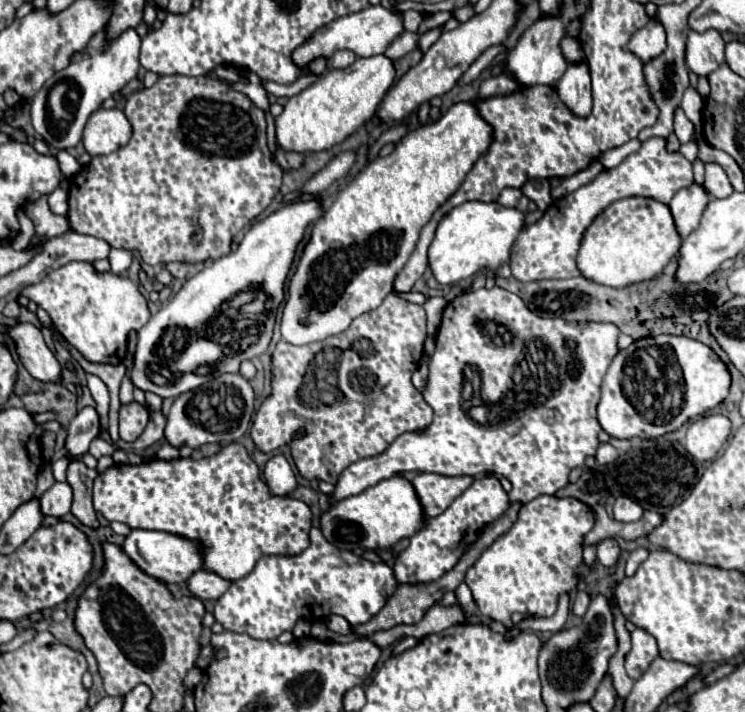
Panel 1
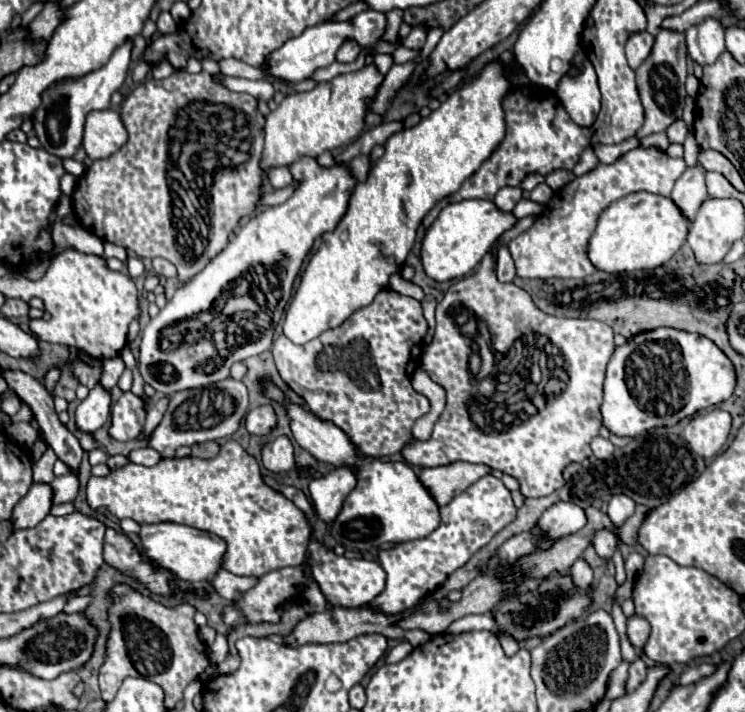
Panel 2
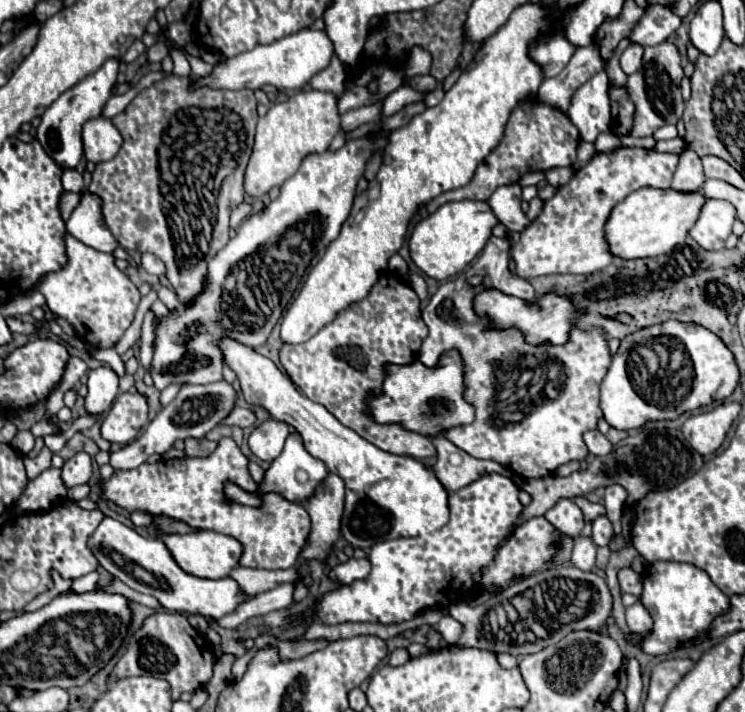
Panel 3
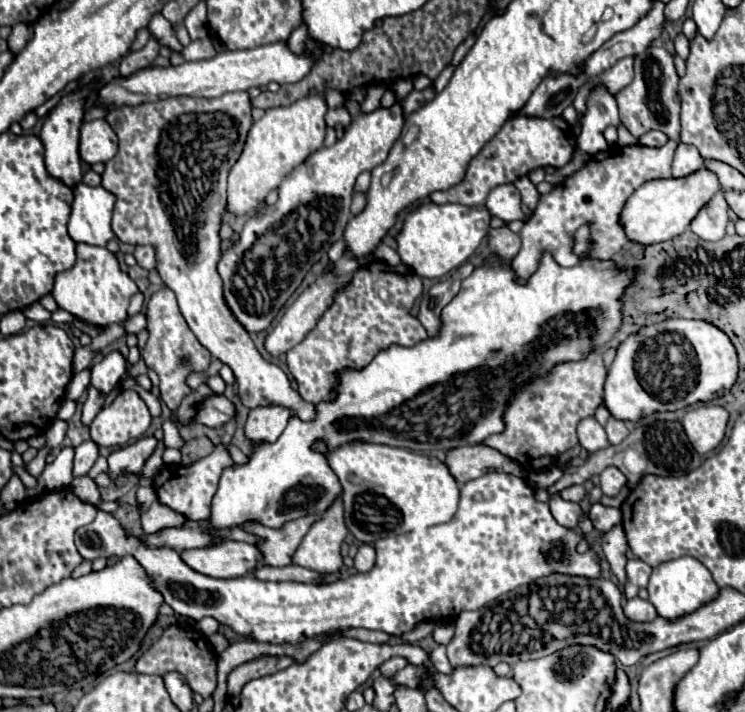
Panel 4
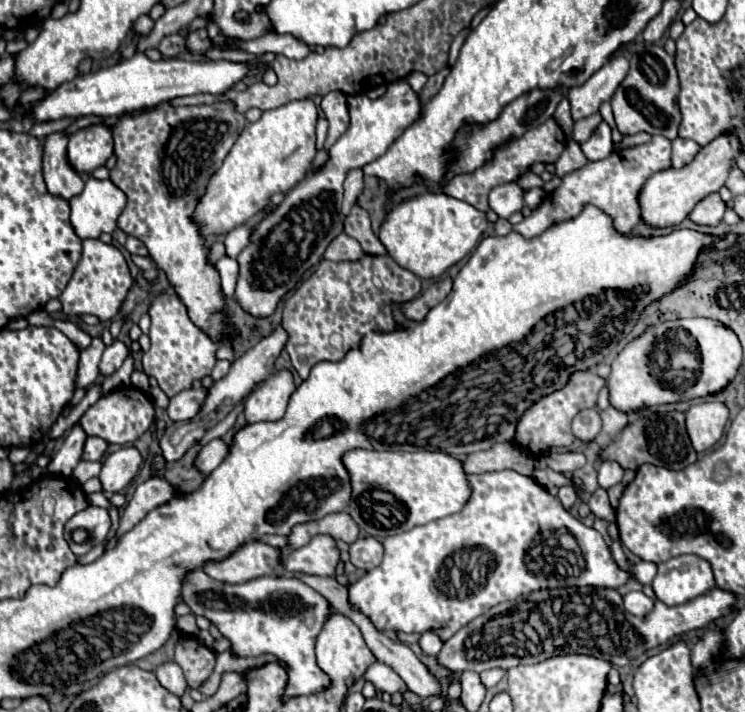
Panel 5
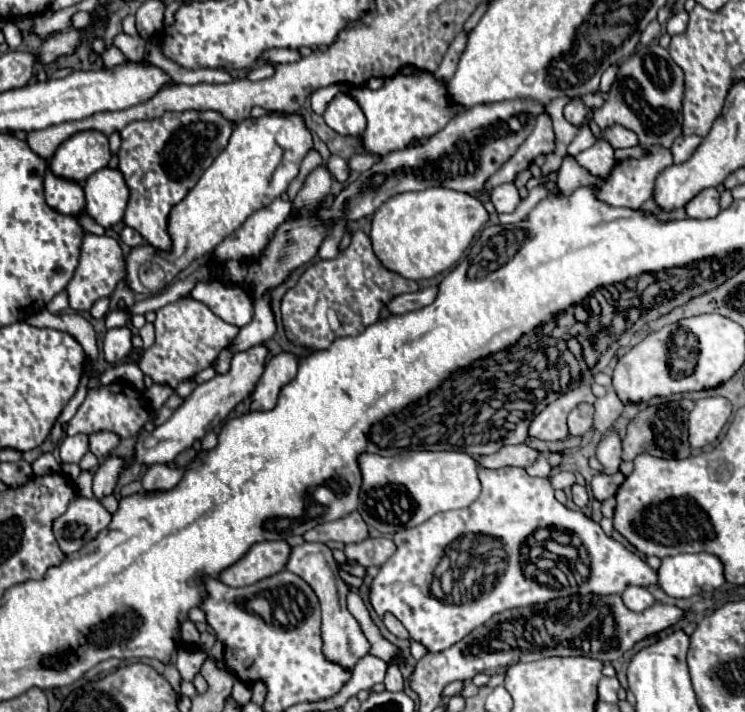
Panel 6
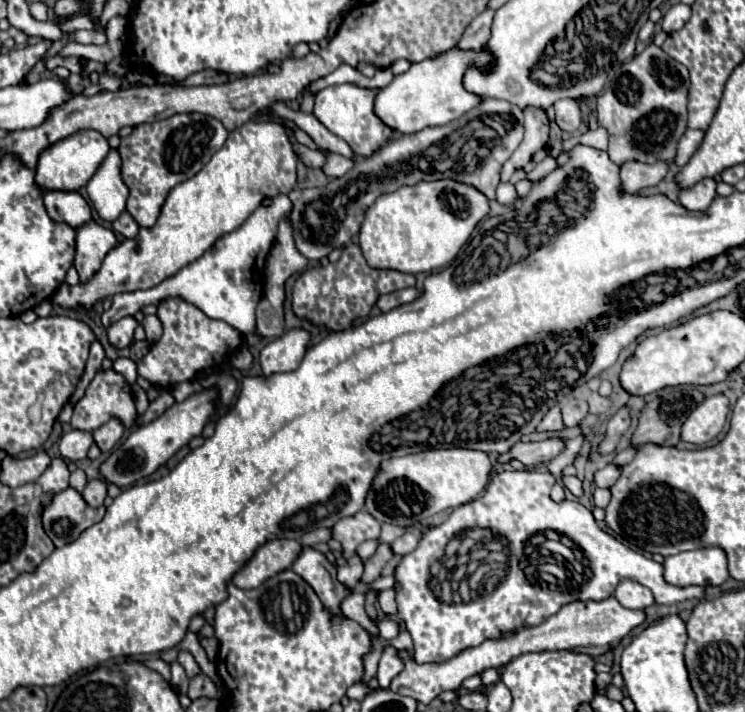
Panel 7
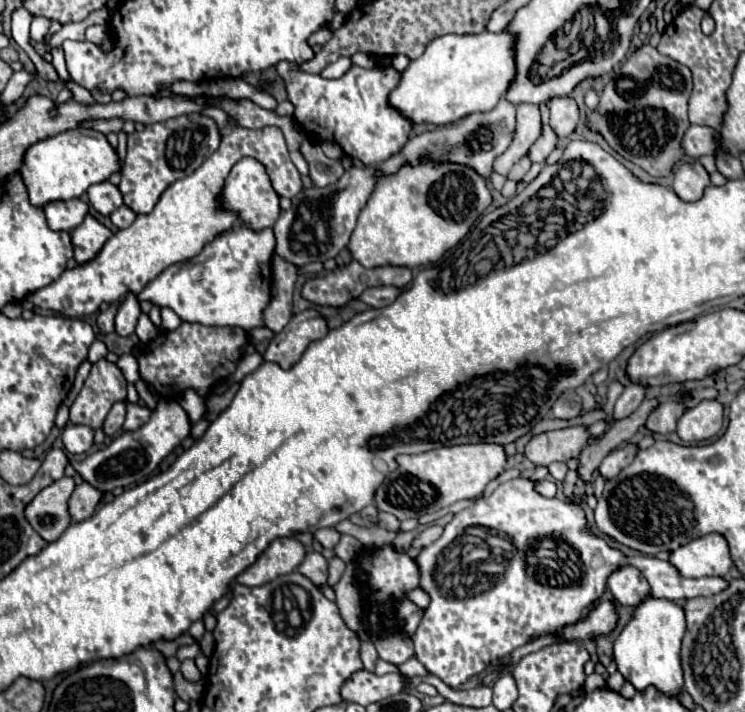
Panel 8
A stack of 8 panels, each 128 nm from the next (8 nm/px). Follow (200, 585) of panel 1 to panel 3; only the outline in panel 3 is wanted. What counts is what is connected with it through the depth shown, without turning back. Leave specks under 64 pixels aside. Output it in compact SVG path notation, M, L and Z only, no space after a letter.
M296 562L292 568L286 568L286 570L260 570L260 568L236 566L232 570L230 578L234 578L244 592L248 592L250 596L256 596L256 594L268 592L284 582L294 584L298 580L300 566L302 566L302 562Z

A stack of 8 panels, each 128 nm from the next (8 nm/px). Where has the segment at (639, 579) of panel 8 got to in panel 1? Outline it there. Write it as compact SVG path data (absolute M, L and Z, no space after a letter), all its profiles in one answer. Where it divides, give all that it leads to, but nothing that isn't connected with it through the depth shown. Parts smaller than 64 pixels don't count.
M636 628L632 634L632 650L626 656L626 672L630 678L640 678L648 664L658 656L658 646L656 640L644 632L642 628Z

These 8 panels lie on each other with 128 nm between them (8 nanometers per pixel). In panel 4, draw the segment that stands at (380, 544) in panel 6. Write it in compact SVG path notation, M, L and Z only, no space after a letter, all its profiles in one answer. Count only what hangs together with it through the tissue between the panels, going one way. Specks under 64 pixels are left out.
M360 544L354 556L354 568L358 572L368 572L376 564L376 550L370 544Z

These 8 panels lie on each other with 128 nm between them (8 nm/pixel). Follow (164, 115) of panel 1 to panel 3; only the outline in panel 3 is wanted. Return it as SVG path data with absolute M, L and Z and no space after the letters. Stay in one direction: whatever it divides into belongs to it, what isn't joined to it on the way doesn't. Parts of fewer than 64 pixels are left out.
M168 76L160 82L154 82L150 88L142 90L128 106L124 112L116 114L112 118L112 124L118 128L118 132L122 134L124 142L120 152L108 160L108 162L100 162L96 164L96 170L92 172L92 182L90 182L90 192L98 194L102 198L102 212L106 218L106 224L110 228L110 232L114 234L114 238L118 240L118 244L126 250L140 250L140 252L152 252L156 254L164 266L166 266L166 278L170 280L172 288L178 294L178 300L182 306L188 306L196 296L200 296L200 292L204 290L204 280L208 274L208 260L216 256L216 252L228 242L228 218L232 208L236 208L236 204L244 202L244 192L242 192L242 182L244 182L244 170L246 164L250 160L252 154L252 144L254 144L254 130L256 130L256 98L254 92L216 92L210 88L200 88L196 92L188 92L188 78L180 78L180 76Z

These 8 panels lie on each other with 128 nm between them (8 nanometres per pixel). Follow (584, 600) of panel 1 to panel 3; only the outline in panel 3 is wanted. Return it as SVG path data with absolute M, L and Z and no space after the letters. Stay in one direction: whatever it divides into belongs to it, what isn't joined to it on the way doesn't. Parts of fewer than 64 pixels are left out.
M576 536L572 550L572 564L584 572L590 572L596 562L596 544L590 536Z

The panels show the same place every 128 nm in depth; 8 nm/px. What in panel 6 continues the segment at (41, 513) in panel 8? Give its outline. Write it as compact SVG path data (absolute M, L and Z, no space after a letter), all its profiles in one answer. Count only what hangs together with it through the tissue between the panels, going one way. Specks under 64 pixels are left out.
M76 496L76 500L68 504L68 510L52 524L60 550L64 554L80 550L88 540L92 540L110 524L110 518L110 512L96 498Z

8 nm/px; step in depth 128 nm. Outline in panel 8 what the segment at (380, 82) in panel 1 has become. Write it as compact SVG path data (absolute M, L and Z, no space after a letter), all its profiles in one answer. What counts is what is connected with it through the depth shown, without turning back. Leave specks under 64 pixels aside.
M232 126L230 132L222 134L220 148L190 176L170 184L150 214L138 214L136 220L112 234L104 248L86 264L68 268L52 284L38 288L26 296L26 302L36 308L54 310L70 318L82 318L100 308L100 302L114 304L124 298L126 292L140 294L148 282L152 282L164 268L186 262L194 258L216 234L232 228L236 214L222 210L218 204L218 194L224 186L230 168L244 156L258 158L272 180L278 196L294 198L302 190L302 180L296 166L290 160L284 134L276 126L266 126L260 130L250 130L242 126Z

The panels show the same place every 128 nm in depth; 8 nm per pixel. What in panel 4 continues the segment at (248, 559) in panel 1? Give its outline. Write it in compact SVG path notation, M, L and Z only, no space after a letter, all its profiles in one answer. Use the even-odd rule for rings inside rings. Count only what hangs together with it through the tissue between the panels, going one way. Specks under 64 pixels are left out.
M224 444L216 446L214 452L198 462L194 462L190 468L180 468L180 466L166 466L156 478L154 478L154 488L162 504L170 506L172 510L180 512L182 516L190 520L206 520L210 516L210 500L216 492L218 478L224 468L232 466L232 458L226 450ZM302 516L298 520L288 522L284 528L280 530L272 530L272 528L264 528L262 524L256 522L248 522L244 524L244 530L258 534L264 542L258 544L260 552L262 552L262 564L268 566L288 566L292 562L292 556L296 552L296 548L300 546L302 538L306 536L306 532L310 530L310 526L318 520L318 516Z

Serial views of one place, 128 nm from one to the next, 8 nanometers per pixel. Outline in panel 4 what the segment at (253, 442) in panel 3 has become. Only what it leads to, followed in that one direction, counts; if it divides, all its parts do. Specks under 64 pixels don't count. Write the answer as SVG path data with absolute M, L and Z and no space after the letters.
M268 404L260 408L252 408L246 420L246 436L250 442L274 442L282 430L286 428L292 412L288 408L280 408L278 404Z

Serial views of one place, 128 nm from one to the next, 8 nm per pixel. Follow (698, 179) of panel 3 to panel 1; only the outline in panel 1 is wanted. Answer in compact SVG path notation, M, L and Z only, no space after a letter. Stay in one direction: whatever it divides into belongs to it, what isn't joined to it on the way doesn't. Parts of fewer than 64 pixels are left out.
M696 182L690 184L688 188L680 188L680 192L676 192L676 196L672 198L672 202L668 206L672 210L676 228L682 238L686 238L700 224L702 212L708 202L710 202L710 194L706 192L704 186L700 186Z

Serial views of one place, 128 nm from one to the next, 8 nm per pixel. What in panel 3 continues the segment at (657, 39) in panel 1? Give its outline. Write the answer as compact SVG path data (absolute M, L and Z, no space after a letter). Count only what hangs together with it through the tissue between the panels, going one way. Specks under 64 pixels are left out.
M630 44L622 52L622 56L620 56L620 68L624 70L624 74L630 76L632 72L636 72L640 68L640 64L642 64L642 52L644 52L644 48L638 46L638 44Z

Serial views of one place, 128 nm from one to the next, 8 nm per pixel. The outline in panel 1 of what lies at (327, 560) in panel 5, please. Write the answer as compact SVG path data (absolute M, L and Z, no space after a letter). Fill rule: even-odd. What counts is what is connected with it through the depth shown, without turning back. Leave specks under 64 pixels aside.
M494 286L494 288L480 288L480 290L464 290L460 296L456 296L452 302L448 302L448 306L444 308L442 312L442 324L440 324L440 330L438 330L438 338L436 338L436 350L434 350L434 362L430 360L430 376L428 376L428 386L426 390L422 392L426 402L434 408L434 422L426 428L424 434L416 434L416 432L406 432L402 436L398 436L386 452L378 454L378 456L372 456L372 458L364 458L364 460L358 460L354 464L350 464L338 478L336 486L334 486L334 492L328 494L328 498L332 502L338 502L342 498L348 498L348 496L354 496L354 494L360 494L364 492L366 488L378 484L380 480L386 480L394 474L402 474L402 472L438 472L438 474L444 474L444 476L462 476L462 474L468 474L468 476L474 476L474 474L480 474L480 472L486 472L486 470L492 470L504 478L508 478L512 482L512 492L508 494L510 496L510 502L530 502L542 494L554 494L556 490L564 488L568 484L568 472L576 466L582 466L586 456L594 456L596 454L596 448L598 448L598 432L602 430L600 424L598 424L598 418L596 418L596 404L600 400L600 384L602 384L602 378L612 362L612 358L618 354L618 346L616 346L616 340L618 340L618 334L620 330L614 326L614 324L592 324L592 322L566 322L566 320L560 320L560 318L540 318L536 316L534 312L528 310L528 306L524 304L524 300L520 300L518 294L512 294L500 286ZM486 320L494 320L496 324L508 328L508 332L512 334L512 342L510 344L504 344L502 348L496 348L490 344L488 336L482 334L482 322ZM466 368L472 368L478 370L478 376L480 376L480 392L476 394L476 388L474 388L474 380L470 380L470 376L466 374ZM478 396L482 400L482 406L486 410L486 418L478 418Z

